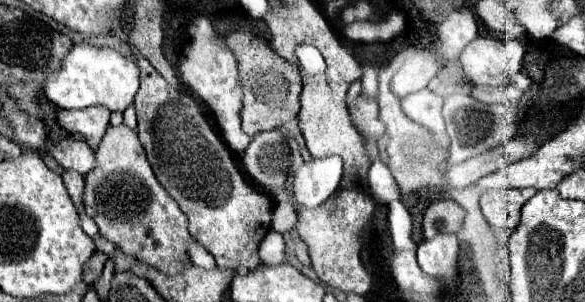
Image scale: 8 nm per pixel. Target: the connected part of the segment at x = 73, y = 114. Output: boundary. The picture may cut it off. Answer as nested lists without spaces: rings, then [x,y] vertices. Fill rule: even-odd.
[[[83,108],[83,110],[59,110],[57,112],[57,122],[61,128],[67,132],[77,132],[85,138],[87,146],[91,150],[97,150],[103,134],[107,132],[109,126],[109,112],[105,108]]]

